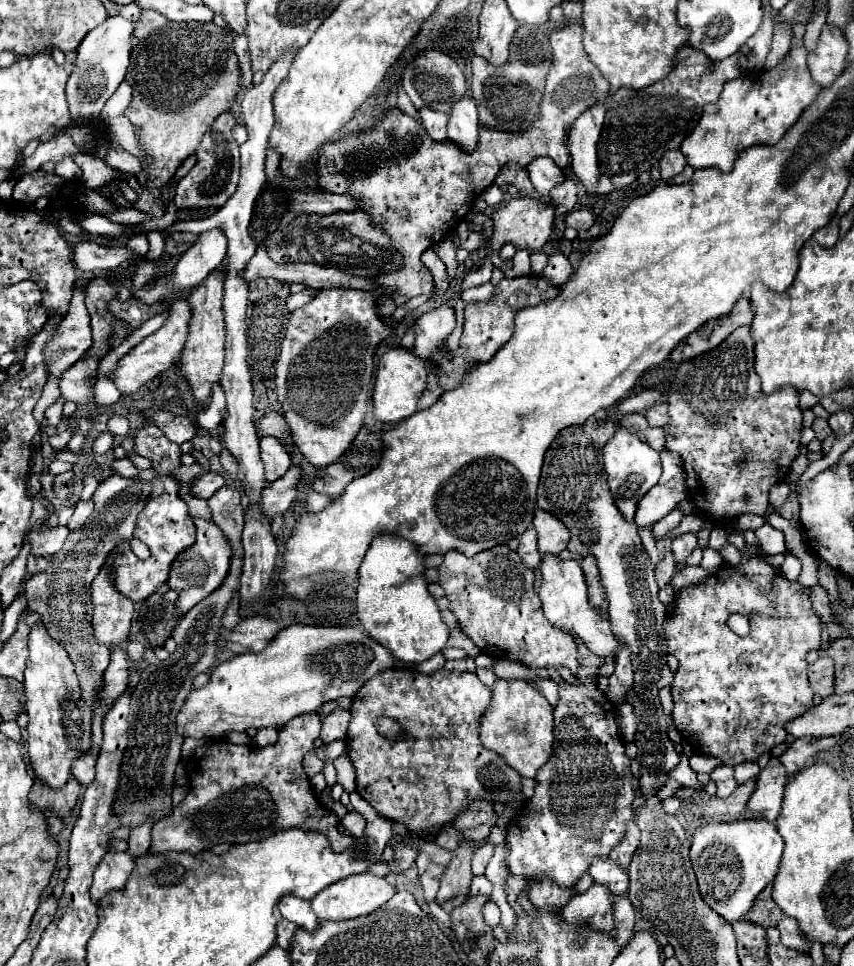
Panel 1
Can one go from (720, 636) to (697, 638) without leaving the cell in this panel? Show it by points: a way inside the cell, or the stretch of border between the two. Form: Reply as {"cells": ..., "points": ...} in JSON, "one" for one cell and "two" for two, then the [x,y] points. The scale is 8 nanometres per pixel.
{"cells":"one","points":[[708,642]]}

